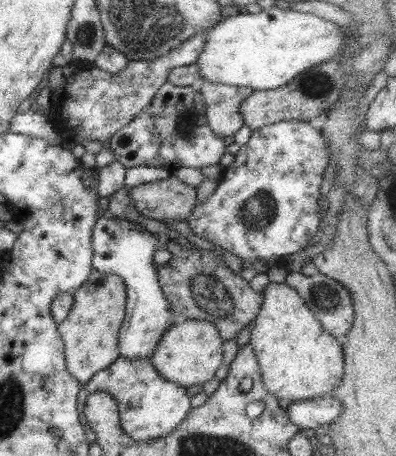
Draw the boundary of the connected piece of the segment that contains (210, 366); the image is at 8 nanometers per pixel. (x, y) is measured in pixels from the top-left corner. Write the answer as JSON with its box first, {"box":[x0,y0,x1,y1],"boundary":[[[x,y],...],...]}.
{"box":[151,320,223,387],"boundary":[[[176,320],[160,338],[151,357],[157,375],[190,387],[217,379],[223,373],[223,340],[218,329],[204,320]]]}

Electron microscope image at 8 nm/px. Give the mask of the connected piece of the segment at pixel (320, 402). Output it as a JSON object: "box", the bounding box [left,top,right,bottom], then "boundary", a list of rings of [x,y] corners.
{"box":[285,395,343,428],"boundary":[[[333,395],[320,396],[320,398],[310,398],[302,402],[292,402],[285,404],[290,421],[296,426],[303,428],[313,428],[331,422],[343,410],[342,403]]]}

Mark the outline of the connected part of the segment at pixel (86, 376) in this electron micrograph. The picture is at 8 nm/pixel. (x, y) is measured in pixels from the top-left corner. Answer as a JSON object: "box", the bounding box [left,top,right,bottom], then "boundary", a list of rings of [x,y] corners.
{"box":[58,269,126,386],"boundary":[[[94,269],[85,284],[74,290],[72,309],[66,320],[58,325],[58,334],[64,341],[67,370],[80,381],[80,386],[86,385],[94,374],[105,370],[119,358],[118,335],[126,316],[126,300],[122,278]]]}

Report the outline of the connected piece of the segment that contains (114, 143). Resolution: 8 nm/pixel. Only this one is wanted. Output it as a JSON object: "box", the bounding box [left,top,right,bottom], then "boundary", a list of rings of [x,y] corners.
{"box":[107,82,226,174],"boundary":[[[166,82],[160,87],[152,102],[140,114],[137,114],[130,124],[126,124],[112,135],[107,146],[114,153],[116,161],[126,168],[150,166],[164,168],[172,174],[180,167],[201,169],[204,166],[219,164],[226,148],[223,139],[214,133],[208,124],[206,106],[198,87],[174,86],[170,82]]]}

